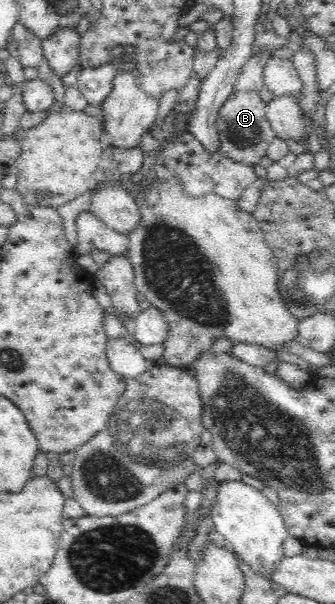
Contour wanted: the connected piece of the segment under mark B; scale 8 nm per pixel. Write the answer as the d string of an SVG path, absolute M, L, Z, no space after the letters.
M236 91L228 98L228 101L221 107L216 120L221 150L242 165L258 165L262 156L267 153L269 144L277 136L271 124L266 118L267 103L262 101L259 92Z

